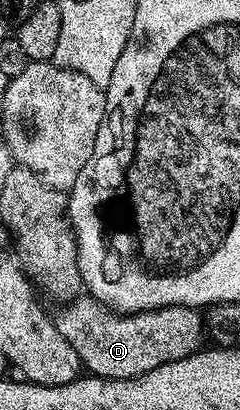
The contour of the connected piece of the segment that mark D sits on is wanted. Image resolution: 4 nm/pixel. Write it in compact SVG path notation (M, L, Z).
M81 295L61 309L64 310L54 317L58 331L62 339L78 351L81 366L94 377L130 379L146 375L146 371L154 371L154 367L162 367L162 363L199 353L205 344L205 318L200 318L199 310L187 309L185 305L171 305L141 313L118 313L93 297Z

